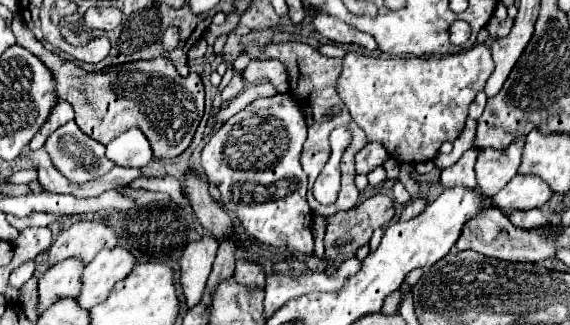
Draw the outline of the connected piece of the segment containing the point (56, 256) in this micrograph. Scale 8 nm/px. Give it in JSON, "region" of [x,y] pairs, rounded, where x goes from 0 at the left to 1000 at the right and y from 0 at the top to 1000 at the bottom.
{"region":[[[133,683],[116,702],[84,769],[84,812],[95,818],[116,794],[140,794],[154,812],[175,769],[204,757],[204,720],[179,683]]]}

